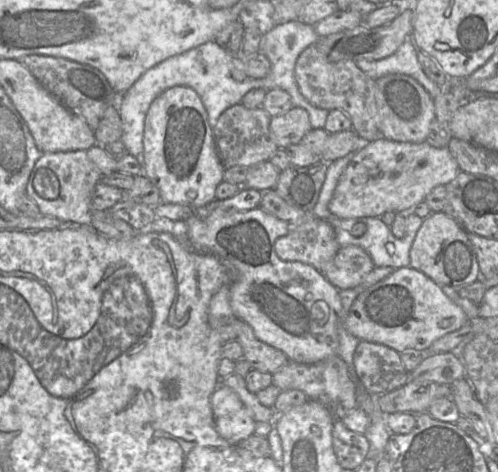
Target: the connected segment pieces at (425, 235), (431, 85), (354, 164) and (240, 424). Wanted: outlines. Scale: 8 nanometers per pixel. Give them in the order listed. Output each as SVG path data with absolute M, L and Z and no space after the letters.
M432 212L422 219L410 250L410 267L423 272L439 285L460 287L481 279L477 255L468 232L445 212Z
M412 38L406 39L389 57L380 60L358 60L356 65L370 78L378 78L389 74L405 74L419 82L434 99L441 94L443 88L432 81L423 71L418 61L418 49Z
M378 137L374 141L361 143L359 149L354 153L339 178L328 209L339 219L380 217L388 211L412 212L413 207L425 201L427 195L436 186L447 185L459 171L461 171L459 165L447 147L437 148L427 141L420 143L397 142Z
M219 385L211 395L215 429L232 445L255 432L255 420L239 396L230 387Z

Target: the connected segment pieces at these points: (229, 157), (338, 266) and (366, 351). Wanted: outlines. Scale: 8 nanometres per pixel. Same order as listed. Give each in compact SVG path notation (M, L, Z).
M242 103L227 108L213 128L213 137L219 159L225 169L233 166L251 167L269 161L278 146L270 135L271 116L261 106L248 109Z
M347 245L339 249L332 267L323 275L340 291L361 284L374 267L368 252L359 246Z
M360 341L353 365L361 386L374 396L400 388L410 379L410 372L404 368L400 354L378 343Z

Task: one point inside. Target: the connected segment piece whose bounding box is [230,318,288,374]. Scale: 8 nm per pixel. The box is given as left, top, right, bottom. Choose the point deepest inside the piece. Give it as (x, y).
(261, 356)

